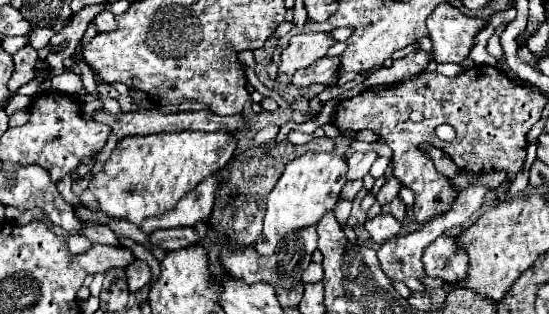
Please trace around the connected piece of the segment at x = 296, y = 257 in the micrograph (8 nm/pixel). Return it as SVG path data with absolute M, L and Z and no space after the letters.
M308 227L308 229L302 229L302 231L296 231L296 233L288 233L284 237L284 241L278 245L278 251L270 257L260 257L254 247L242 247L238 251L228 251L228 249L222 249L220 253L220 259L224 263L224 267L230 271L230 275L234 277L240 277L244 283L248 285L256 285L260 281L272 285L274 289L282 287L284 283L288 285L296 285L300 279L302 279L302 273L306 271L306 267L310 265L310 257L316 249L316 227Z

